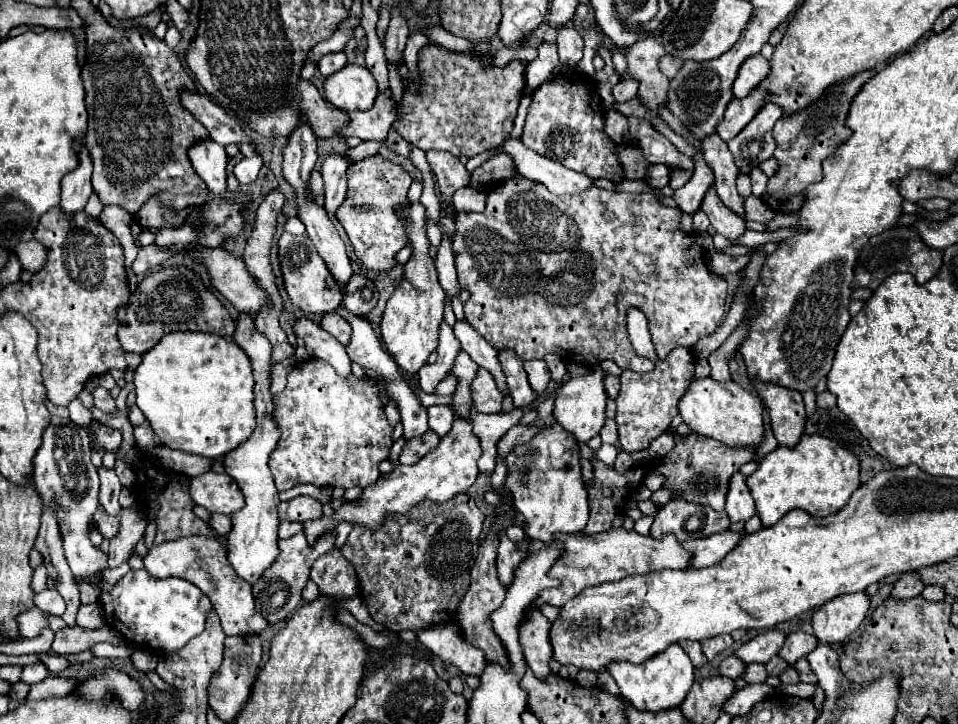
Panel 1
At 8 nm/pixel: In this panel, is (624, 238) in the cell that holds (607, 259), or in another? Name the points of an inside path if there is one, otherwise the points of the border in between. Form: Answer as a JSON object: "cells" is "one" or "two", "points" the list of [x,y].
{"cells":"one","points":[[616,269],[622,256]]}

